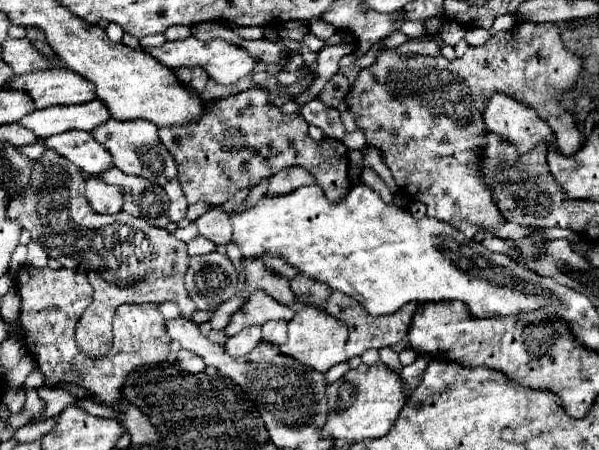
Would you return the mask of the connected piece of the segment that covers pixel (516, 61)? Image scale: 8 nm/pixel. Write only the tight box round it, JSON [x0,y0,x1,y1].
[346,24,582,238]

